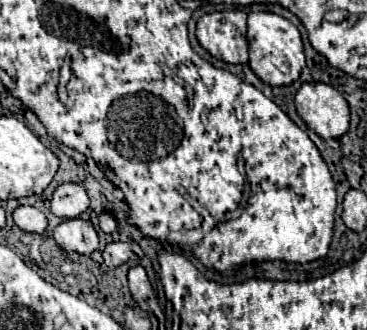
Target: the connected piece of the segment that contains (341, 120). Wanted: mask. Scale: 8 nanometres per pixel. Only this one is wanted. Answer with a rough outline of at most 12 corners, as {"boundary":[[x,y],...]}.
{"boundary":[[304,83],[296,111],[322,139],[350,125],[346,99],[326,83]]}

